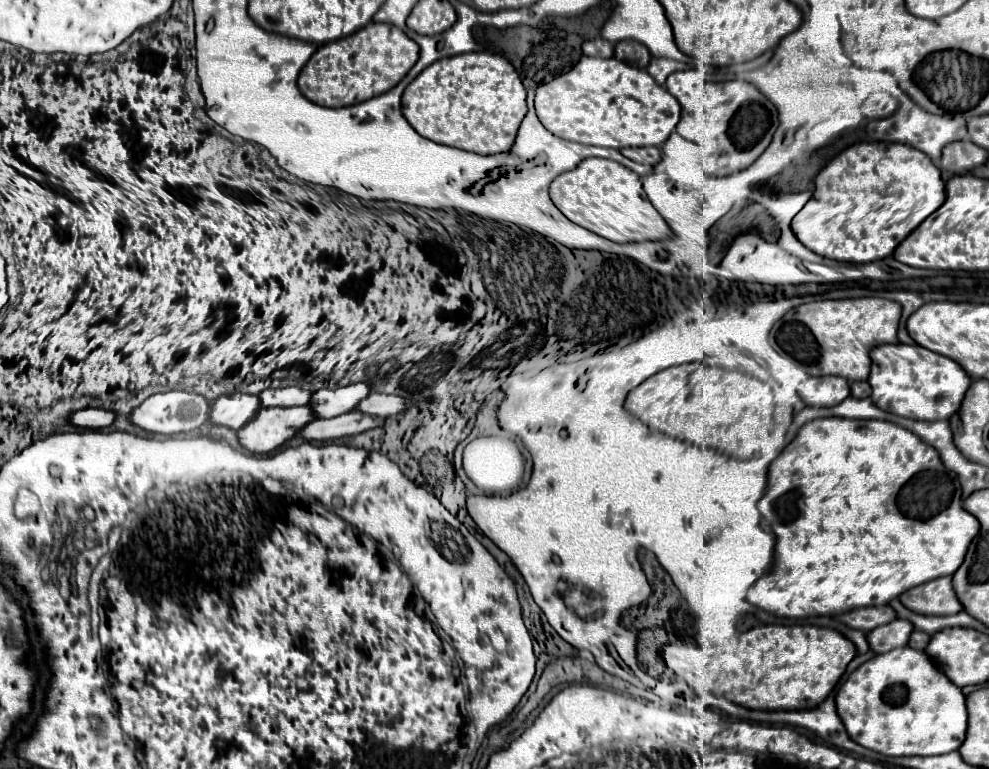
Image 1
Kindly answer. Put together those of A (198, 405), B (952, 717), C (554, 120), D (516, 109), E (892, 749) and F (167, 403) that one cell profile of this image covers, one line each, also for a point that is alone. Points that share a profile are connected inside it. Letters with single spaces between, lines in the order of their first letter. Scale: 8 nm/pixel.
A F
B E
C
D

